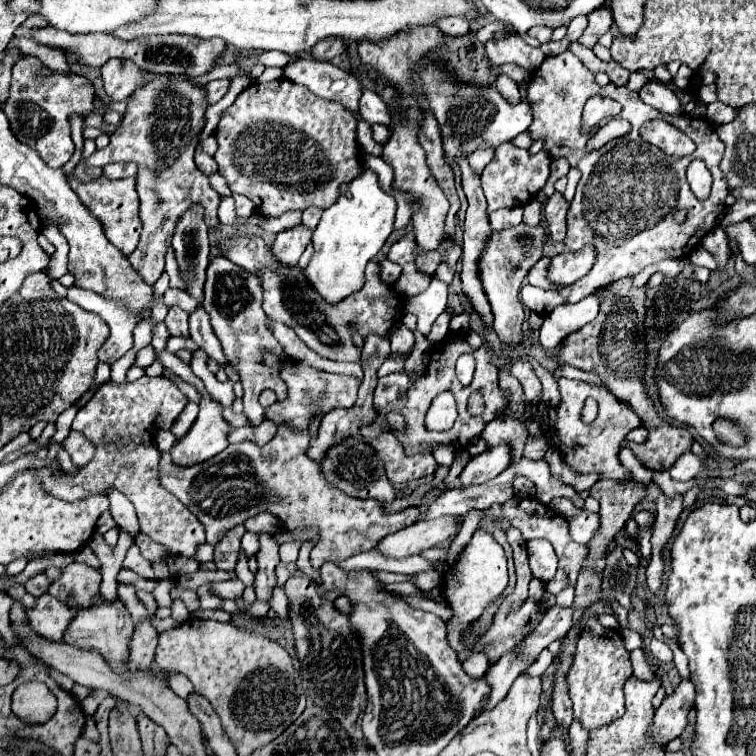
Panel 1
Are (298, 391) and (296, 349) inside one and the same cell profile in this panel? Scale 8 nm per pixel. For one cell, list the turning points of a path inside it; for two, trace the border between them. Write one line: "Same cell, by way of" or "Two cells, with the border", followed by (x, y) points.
Two cells, with the border (292, 361), (302, 362), (325, 372), (351, 375), (357, 378), (360, 383)

